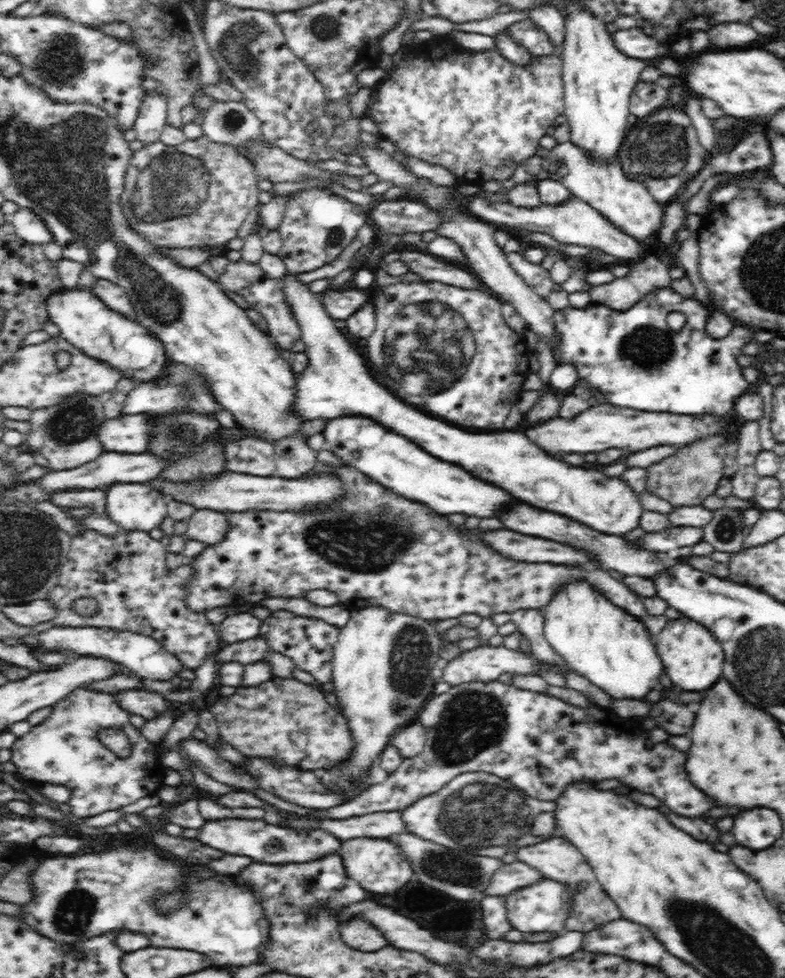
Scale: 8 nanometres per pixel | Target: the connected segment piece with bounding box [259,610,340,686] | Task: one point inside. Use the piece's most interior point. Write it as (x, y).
(309, 642)

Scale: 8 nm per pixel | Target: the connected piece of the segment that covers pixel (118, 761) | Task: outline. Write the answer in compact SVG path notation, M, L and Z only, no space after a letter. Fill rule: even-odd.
M76 689L70 692L66 698L59 700L49 714L39 725L33 726L24 736L16 739L12 745L10 761L18 768L13 776L14 781L21 787L37 788L40 782L50 784L62 784L70 788L70 806L72 814L84 818L84 816L96 816L108 810L120 810L128 804L138 802L144 796L154 796L164 785L164 776L167 768L162 765L158 743L149 741L142 736L140 730L130 723L130 711L120 705L115 692L102 692L102 690ZM118 727L128 735L132 743L132 752L128 758L119 757L108 750L97 732L100 729Z

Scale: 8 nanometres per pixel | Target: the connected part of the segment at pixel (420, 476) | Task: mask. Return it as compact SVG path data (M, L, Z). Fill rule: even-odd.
M342 415L327 419L321 432L327 444L327 450L333 452L344 463L356 467L381 486L388 487L395 494L406 498L418 498L418 502L426 502L430 508L440 514L468 514L478 518L500 516L516 498L506 490L492 486L480 478L474 478L470 471L462 470L458 464L444 462L436 455L422 450L422 446L406 435L396 433L376 422L373 418L360 415Z

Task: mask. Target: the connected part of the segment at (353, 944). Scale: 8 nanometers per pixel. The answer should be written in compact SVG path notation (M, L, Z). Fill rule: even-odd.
M352 916L346 924L342 924L340 934L342 934L342 940L354 950L376 952L388 946L388 940L368 920L362 920L360 916Z

